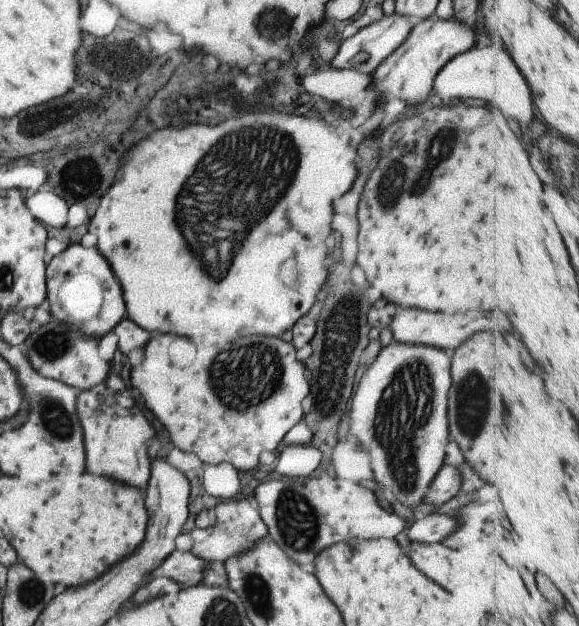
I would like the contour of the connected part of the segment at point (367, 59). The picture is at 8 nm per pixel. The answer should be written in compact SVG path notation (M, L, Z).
M394 12L392 16L382 16L378 22L370 24L370 28L366 26L364 30L356 32L352 38L348 38L338 56L334 58L332 66L338 68L354 68L356 72L364 72L364 74L373 74L373 72L406 40L407 36L413 28L414 23L410 16L400 16L398 12Z

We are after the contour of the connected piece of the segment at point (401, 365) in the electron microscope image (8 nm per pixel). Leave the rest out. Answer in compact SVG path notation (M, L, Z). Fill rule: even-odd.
M392 340L388 346L382 346L352 396L349 438L368 448L372 457L374 479L390 489L408 508L417 508L419 504L424 503L424 496L430 484L444 464L446 446L452 439L446 408L449 405L450 386L450 358L444 350L436 350L434 346L424 344L402 344Z

